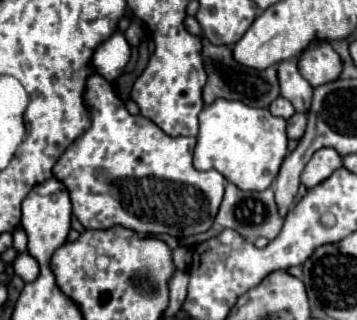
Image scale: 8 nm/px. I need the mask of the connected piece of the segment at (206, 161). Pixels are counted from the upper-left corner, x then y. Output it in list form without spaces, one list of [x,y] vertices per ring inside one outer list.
[[[218,98],[202,108],[198,120],[200,132],[192,160],[196,170],[218,170],[240,190],[266,190],[272,184],[288,150],[284,118],[272,116],[268,108],[252,108],[238,100]]]

